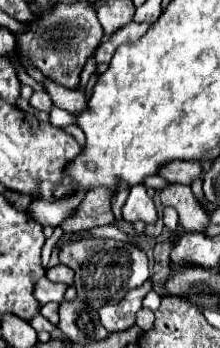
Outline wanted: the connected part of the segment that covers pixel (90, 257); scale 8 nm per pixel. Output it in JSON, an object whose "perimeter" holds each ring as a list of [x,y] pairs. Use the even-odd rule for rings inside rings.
{"perimeter":[[[83,240],[67,244],[59,252],[59,262],[69,266],[75,272],[73,286],[81,300],[87,300],[91,308],[99,310],[103,304],[117,304],[129,290],[139,288],[149,278],[149,260],[147,254],[135,244],[117,242],[117,240]]]}

